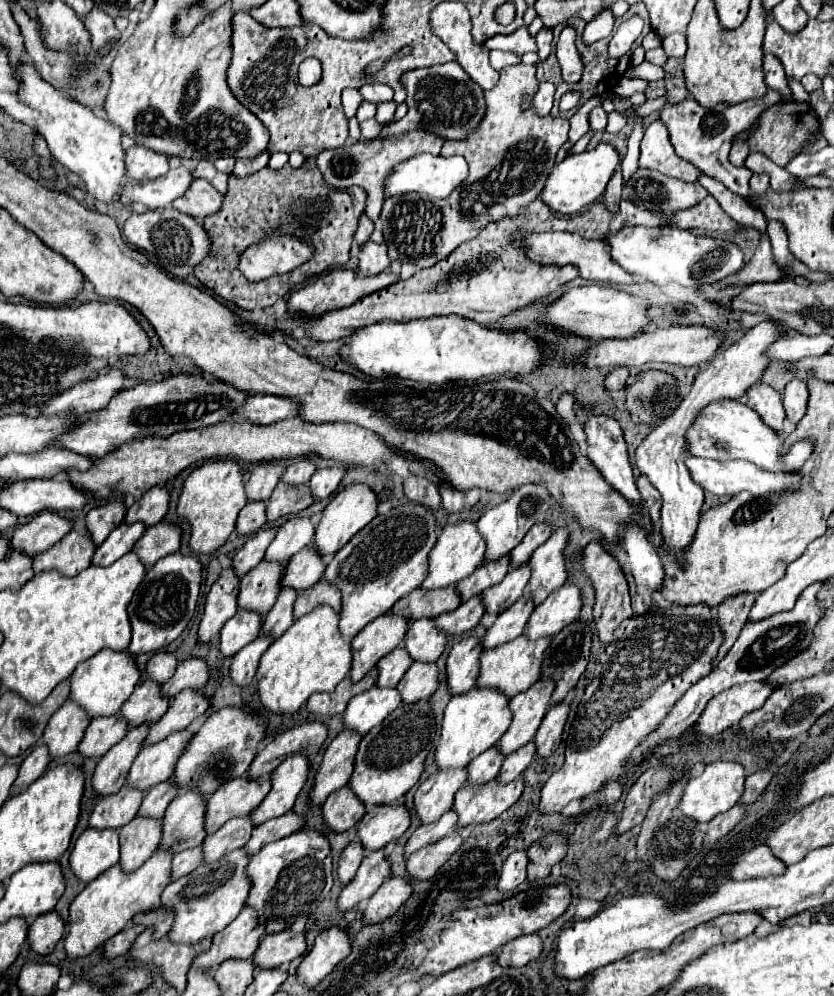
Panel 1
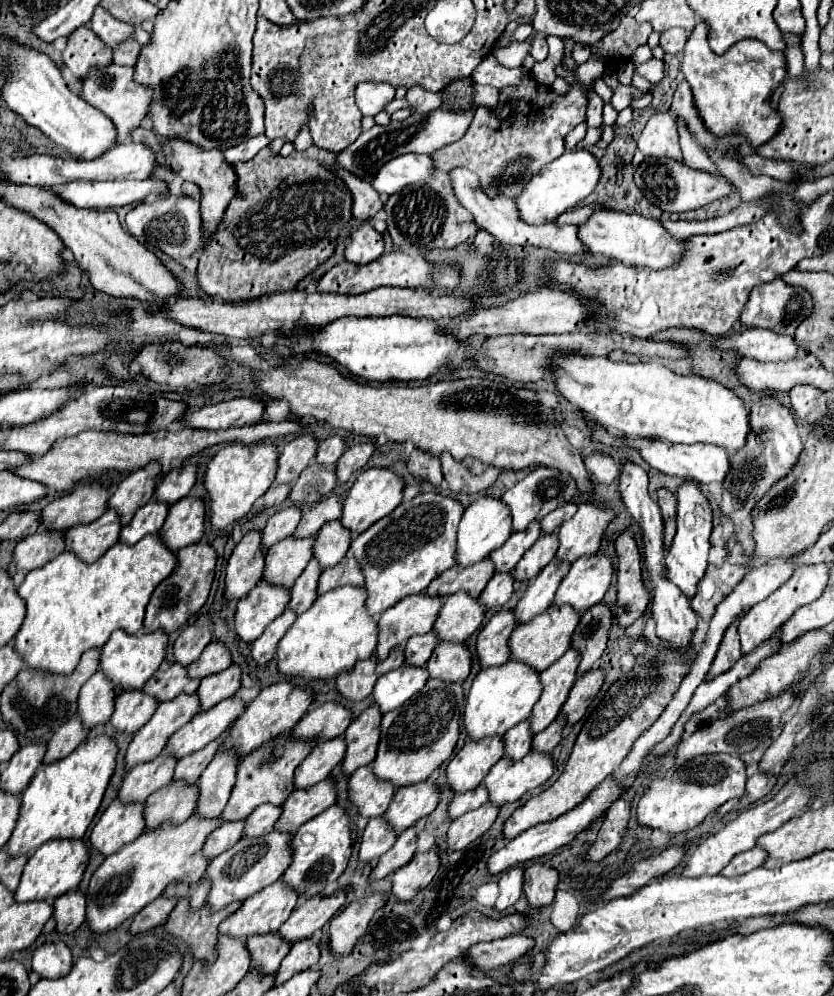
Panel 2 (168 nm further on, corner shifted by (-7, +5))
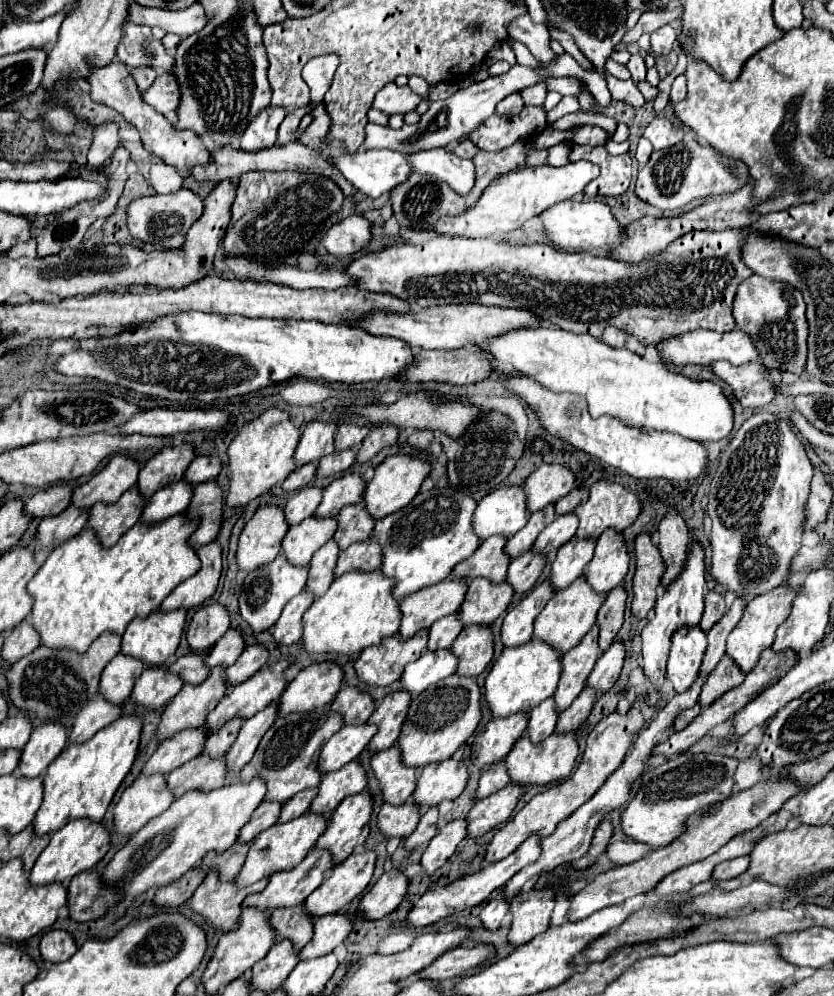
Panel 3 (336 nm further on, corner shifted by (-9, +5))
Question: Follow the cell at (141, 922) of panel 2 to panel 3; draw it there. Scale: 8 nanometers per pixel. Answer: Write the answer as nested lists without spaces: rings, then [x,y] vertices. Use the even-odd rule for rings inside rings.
[[[195,867],[191,871],[187,871],[179,881],[157,889],[153,903],[157,907],[165,907],[165,909],[177,909],[179,905],[183,905],[185,901],[189,901],[189,897],[195,893],[195,889],[201,885],[203,877],[207,875],[207,871]]]

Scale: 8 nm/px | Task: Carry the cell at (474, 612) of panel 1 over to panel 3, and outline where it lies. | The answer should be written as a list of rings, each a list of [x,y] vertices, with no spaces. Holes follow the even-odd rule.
[[[527,551],[509,563],[505,581],[513,587],[515,595],[523,595],[535,585],[539,573],[543,571],[543,565],[545,565],[543,555],[535,555],[533,551]]]

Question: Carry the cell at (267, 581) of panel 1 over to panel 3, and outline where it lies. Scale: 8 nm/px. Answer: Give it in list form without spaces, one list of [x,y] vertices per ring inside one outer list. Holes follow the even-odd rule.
[[[309,517],[303,523],[289,527],[281,543],[281,553],[287,557],[291,565],[307,567],[313,553],[333,537],[335,529],[335,519]]]

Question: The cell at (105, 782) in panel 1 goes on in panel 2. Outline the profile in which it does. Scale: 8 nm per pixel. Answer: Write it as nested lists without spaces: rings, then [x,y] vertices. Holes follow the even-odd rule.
[[[183,693],[173,701],[159,703],[159,709],[151,717],[151,721],[135,733],[125,755],[127,767],[135,767],[139,763],[159,757],[163,751],[163,745],[169,741],[173,731],[181,729],[199,713],[201,713],[201,705],[199,705],[197,693],[193,695]]]

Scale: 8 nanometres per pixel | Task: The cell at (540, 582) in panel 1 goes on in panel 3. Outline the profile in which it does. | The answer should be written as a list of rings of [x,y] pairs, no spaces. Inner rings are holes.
[[[599,481],[591,487],[589,499],[581,503],[573,515],[579,517],[577,539],[597,539],[607,527],[615,531],[627,529],[639,515],[641,501],[623,485]]]

